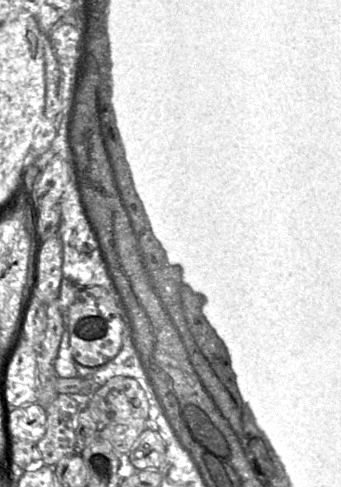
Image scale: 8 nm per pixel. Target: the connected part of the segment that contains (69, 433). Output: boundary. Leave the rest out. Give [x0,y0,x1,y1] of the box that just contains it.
[37,394,89,467]

